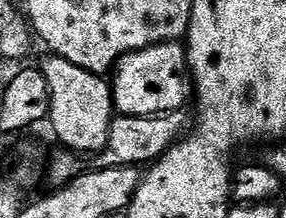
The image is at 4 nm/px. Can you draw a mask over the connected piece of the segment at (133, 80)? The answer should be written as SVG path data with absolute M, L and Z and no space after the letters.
M182 43L154 44L140 52L131 52L128 56L122 56L119 63L113 69L113 77L110 81L111 98L113 108L120 116L156 116L162 112L178 112L186 109L193 96L191 82L191 68L187 64L187 49Z

